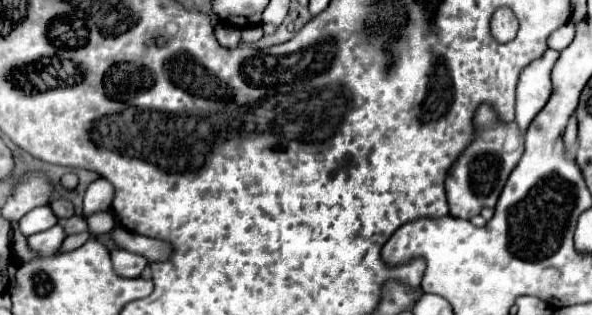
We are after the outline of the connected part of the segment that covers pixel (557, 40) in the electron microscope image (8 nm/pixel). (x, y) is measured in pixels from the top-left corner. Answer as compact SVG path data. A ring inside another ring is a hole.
M571 21L567 24L564 24L549 36L549 40L547 40L547 46L549 48L553 48L553 50L563 50L563 48L567 48L575 37L575 25Z

